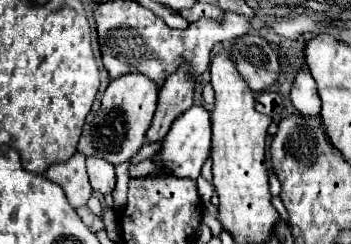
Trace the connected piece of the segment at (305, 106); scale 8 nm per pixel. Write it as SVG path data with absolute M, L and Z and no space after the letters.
M307 69L297 71L291 93L289 93L289 99L299 113L303 113L307 117L317 117L319 115L321 99L319 99L317 87L315 87L315 81L313 81L313 77Z

